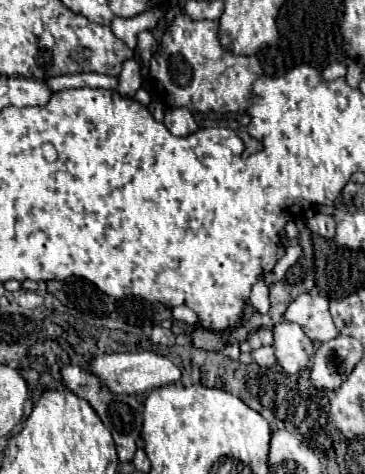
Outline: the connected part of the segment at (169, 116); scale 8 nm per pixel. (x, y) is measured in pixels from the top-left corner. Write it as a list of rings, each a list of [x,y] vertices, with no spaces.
[[[174,108],[166,110],[164,116],[164,126],[174,134],[174,136],[188,136],[198,130],[198,124],[188,108]]]

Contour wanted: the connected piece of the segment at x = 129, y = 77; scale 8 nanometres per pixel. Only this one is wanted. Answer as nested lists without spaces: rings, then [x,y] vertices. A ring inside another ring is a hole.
[[[126,60],[124,66],[122,66],[122,72],[120,72],[120,84],[118,84],[118,92],[124,94],[124,96],[134,96],[136,90],[140,88],[140,64],[136,60]]]

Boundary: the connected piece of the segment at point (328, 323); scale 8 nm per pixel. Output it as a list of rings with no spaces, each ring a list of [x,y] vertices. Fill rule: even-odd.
[[[314,292],[300,294],[288,306],[284,318],[288,322],[300,324],[308,334],[308,338],[312,338],[314,342],[328,342],[338,336],[338,330],[328,310],[328,298],[320,294],[314,294]]]

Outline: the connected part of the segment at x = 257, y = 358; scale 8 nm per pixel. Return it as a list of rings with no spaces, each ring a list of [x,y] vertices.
[[[262,346],[262,348],[254,350],[252,358],[260,366],[274,366],[276,364],[276,356],[274,356],[274,348],[272,346]]]

